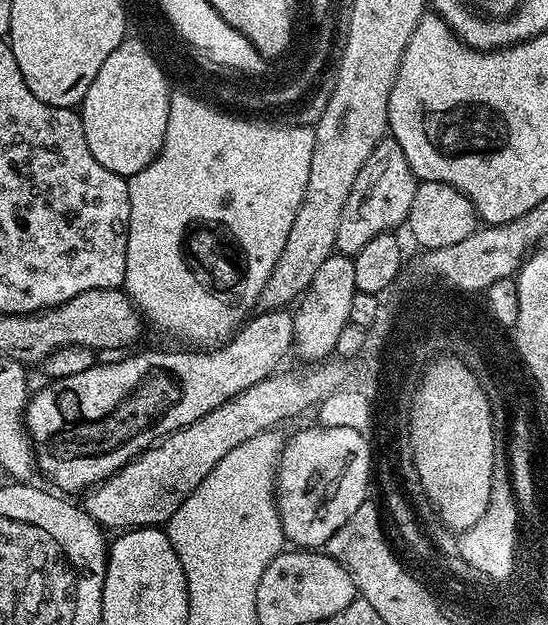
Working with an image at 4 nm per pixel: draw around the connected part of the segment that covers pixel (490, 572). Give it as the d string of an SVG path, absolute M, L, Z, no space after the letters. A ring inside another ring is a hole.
M500 463L492 471L490 486L492 503L488 504L484 517L473 528L461 533L458 547L461 556L481 577L489 580L504 580L516 568L516 552L518 556L518 527L520 508L517 507L515 494L512 492L512 482L509 476L504 476L504 468ZM517 544L517 550L516 550Z

